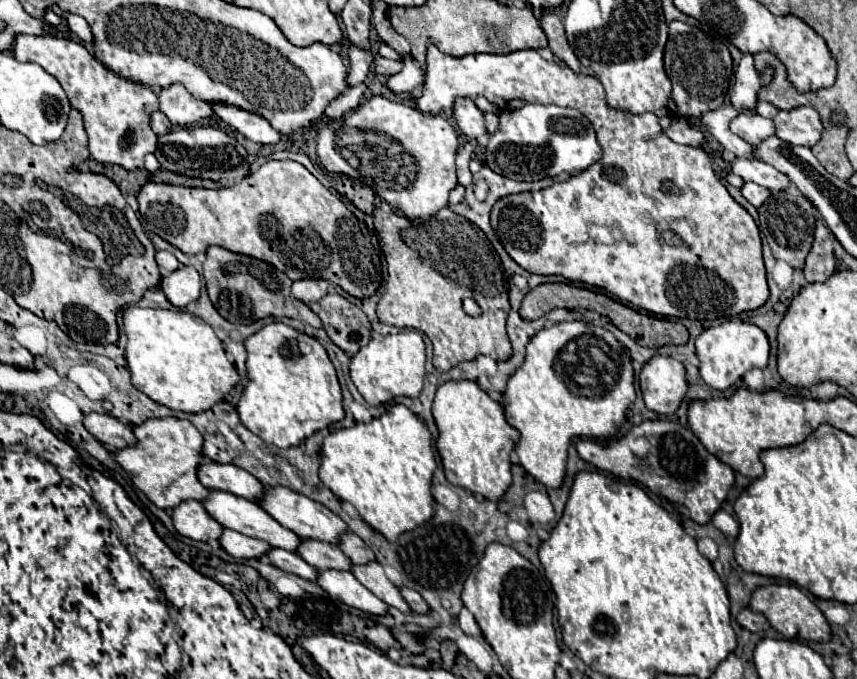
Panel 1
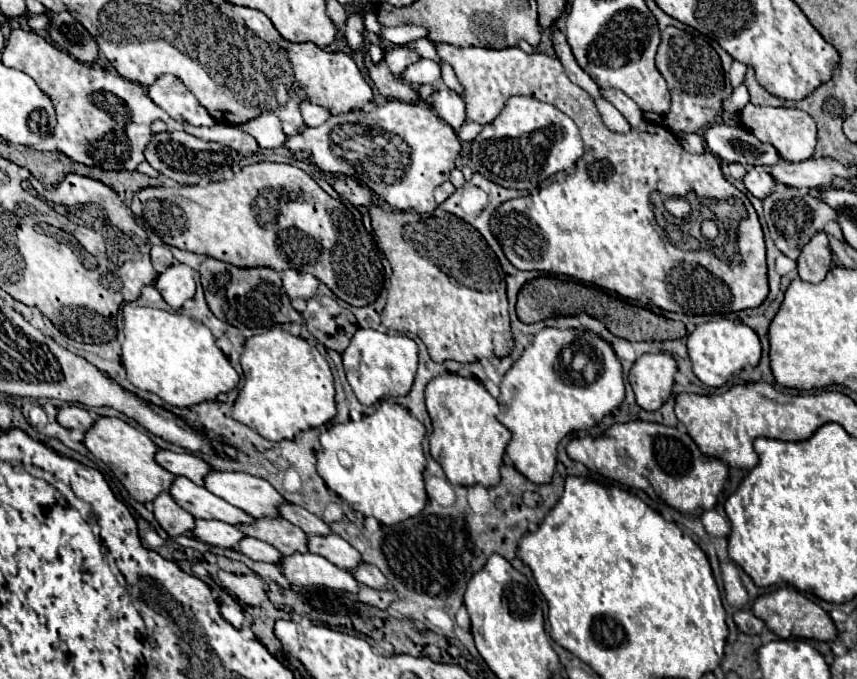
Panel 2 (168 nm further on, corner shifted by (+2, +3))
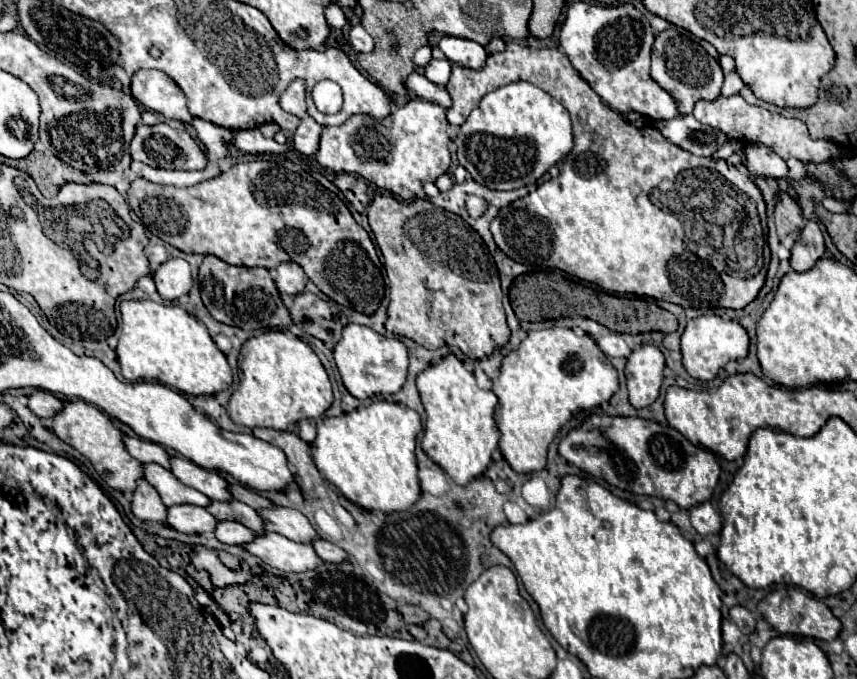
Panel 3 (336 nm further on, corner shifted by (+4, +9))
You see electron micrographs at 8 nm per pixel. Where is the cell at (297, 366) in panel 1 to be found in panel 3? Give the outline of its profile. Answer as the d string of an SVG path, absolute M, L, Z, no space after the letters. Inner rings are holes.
M265 330L249 338L241 348L239 370L241 384L227 404L227 412L237 424L287 430L303 418L319 418L333 404L331 382L321 360L295 334Z

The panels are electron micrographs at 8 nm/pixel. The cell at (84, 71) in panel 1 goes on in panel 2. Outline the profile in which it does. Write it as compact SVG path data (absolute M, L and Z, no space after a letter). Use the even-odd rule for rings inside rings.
M21 28L11 30L5 48L1 50L1 62L9 68L27 72L39 88L51 96L57 112L53 138L57 140L57 150L73 162L103 170L135 170L145 160L143 148L151 140L149 126L155 120L164 121L168 130L187 132L207 142L219 142L241 154L257 152L259 148L253 136L247 136L247 132L235 126L215 124L211 128L199 128L173 120L151 102L139 84L107 72L101 66L87 66L33 32L25 32Z

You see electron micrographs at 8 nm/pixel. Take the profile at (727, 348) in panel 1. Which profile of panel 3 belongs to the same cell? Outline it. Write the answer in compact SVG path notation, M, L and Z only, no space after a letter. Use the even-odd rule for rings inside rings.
M699 316L687 322L687 328L681 336L681 354L685 370L697 380L713 380L719 370L731 360L743 360L749 354L749 336L747 330L733 320L723 320L721 316Z

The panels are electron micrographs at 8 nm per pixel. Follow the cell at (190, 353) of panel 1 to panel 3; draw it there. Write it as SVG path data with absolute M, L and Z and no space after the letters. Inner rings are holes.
M121 300L119 304L123 330L117 345L117 358L121 364L121 374L129 380L155 380L163 386L179 390L183 394L217 394L233 384L233 372L227 364L225 354L211 340L207 326L185 312L181 306L163 306L151 300Z

